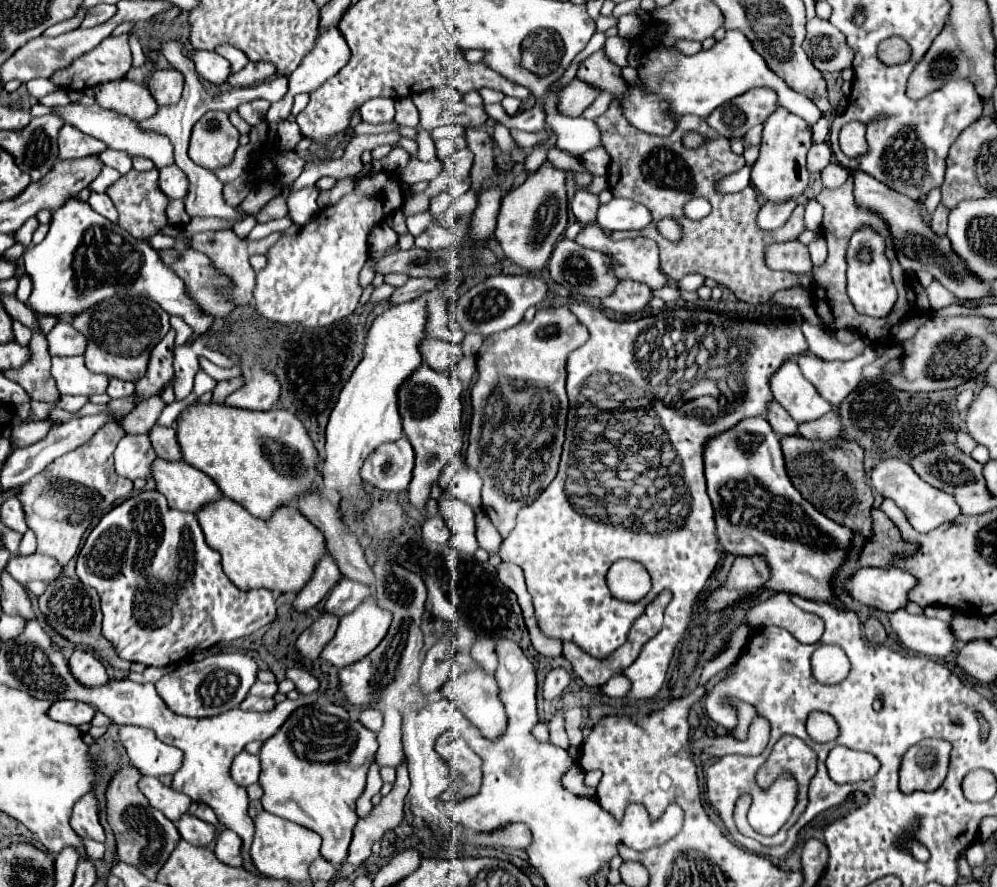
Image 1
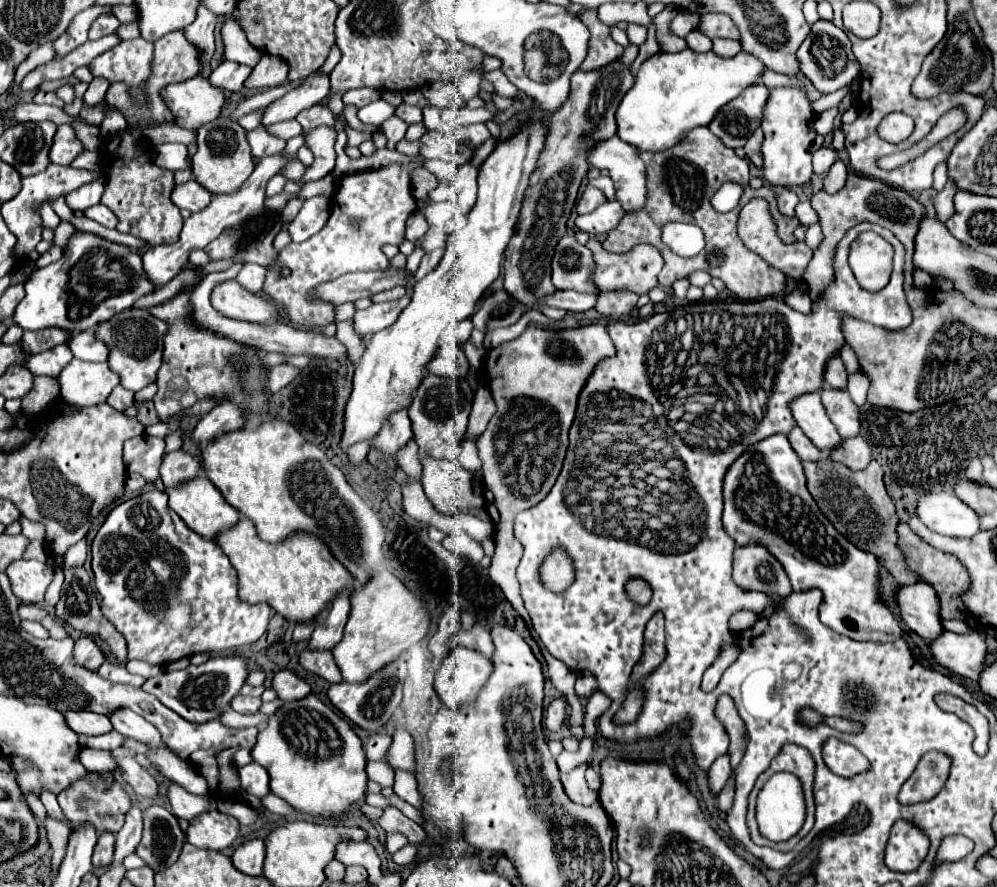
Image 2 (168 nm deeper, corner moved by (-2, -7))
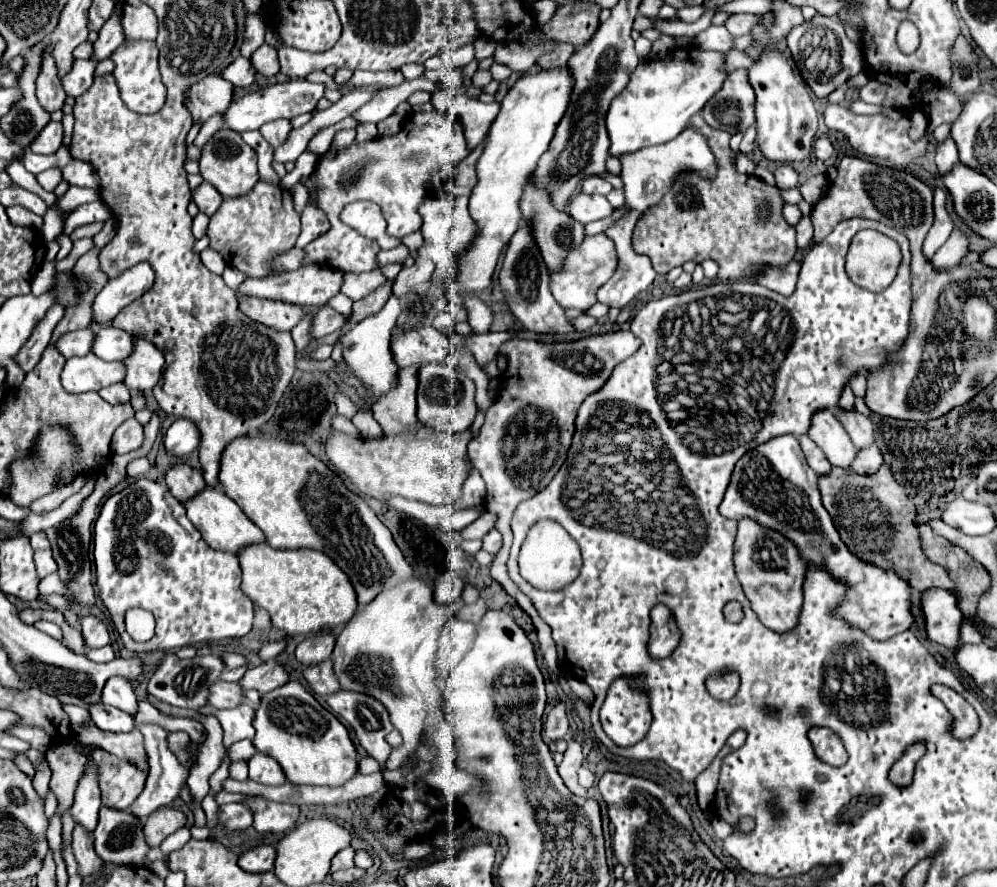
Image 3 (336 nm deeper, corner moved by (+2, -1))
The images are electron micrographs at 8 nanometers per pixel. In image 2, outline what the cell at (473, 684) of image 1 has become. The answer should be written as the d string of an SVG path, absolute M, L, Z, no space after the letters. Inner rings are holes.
M454 646L436 670L434 690L450 708L470 704L490 676L490 660L478 650Z

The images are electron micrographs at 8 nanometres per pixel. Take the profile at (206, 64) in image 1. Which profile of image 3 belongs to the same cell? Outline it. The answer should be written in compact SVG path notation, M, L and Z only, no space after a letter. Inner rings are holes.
M238 56L232 64L228 64L224 70L222 70L222 78L232 82L234 86L240 86L240 88L246 88L254 82L254 68L250 64L248 58L242 58Z

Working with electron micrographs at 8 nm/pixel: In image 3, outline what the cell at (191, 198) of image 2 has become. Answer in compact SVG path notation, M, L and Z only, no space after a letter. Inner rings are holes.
M202 182L192 190L192 202L196 202L198 210L208 216L212 216L214 210L218 210L222 200L224 198L218 194L218 190L214 190L214 186L210 186L208 182Z

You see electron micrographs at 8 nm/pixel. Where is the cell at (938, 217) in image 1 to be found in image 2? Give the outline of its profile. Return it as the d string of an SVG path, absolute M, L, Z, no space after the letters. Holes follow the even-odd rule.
M948 180L944 190L938 192L938 196L934 198L934 206L936 206L936 214L938 214L938 220L940 222L946 222L952 214L954 214L954 194L956 194L958 188L954 188L954 180Z

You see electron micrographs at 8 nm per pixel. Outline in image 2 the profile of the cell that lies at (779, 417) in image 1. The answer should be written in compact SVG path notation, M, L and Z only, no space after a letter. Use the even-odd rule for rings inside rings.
M794 428L794 430L788 434L788 440L790 440L792 448L796 450L796 454L798 454L804 462L806 462L806 460L810 460L810 462L820 460L822 452L820 452L818 448L814 448L814 444L810 442L810 438L808 438L800 428Z

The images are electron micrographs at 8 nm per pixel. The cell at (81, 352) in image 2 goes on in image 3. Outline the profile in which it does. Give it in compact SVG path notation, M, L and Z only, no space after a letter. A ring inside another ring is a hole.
M114 326L98 328L92 342L92 354L96 354L102 360L124 360L126 354L130 354L132 336L124 330L118 330Z

